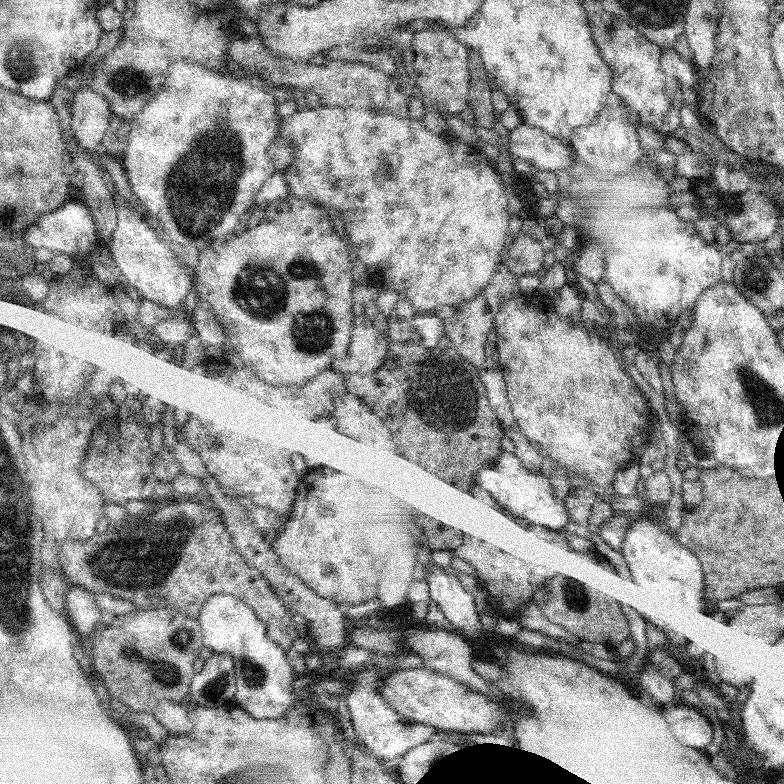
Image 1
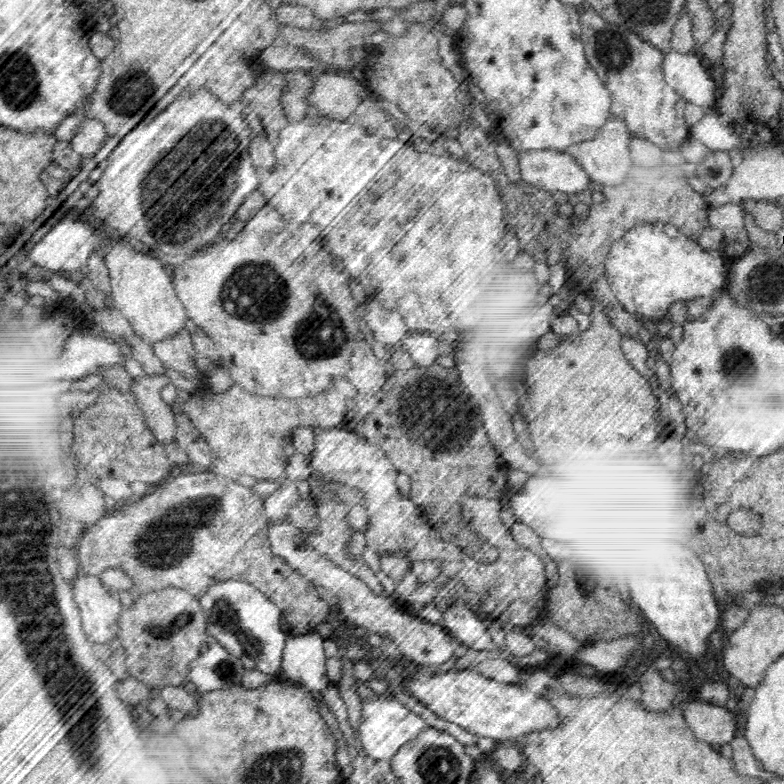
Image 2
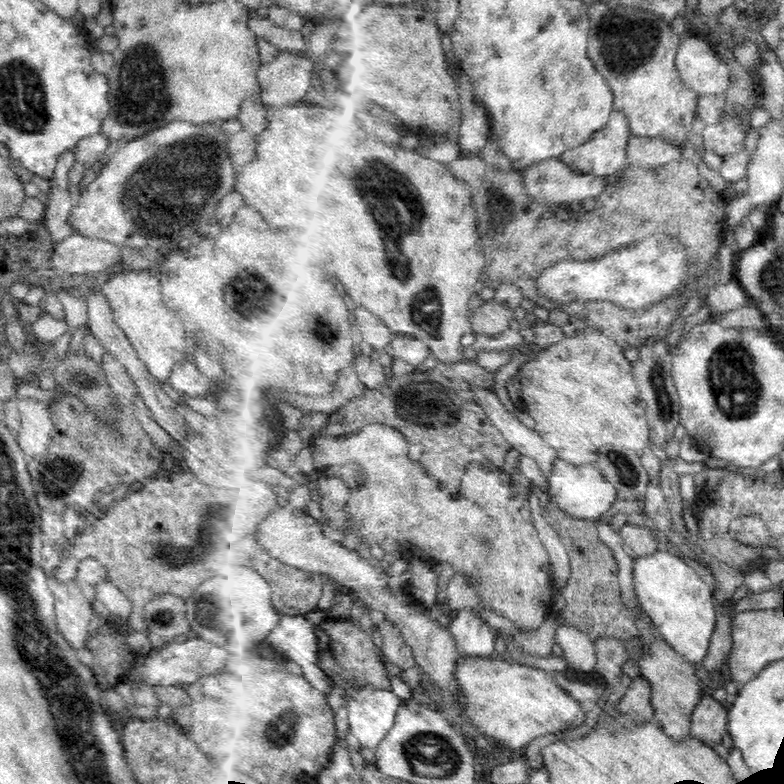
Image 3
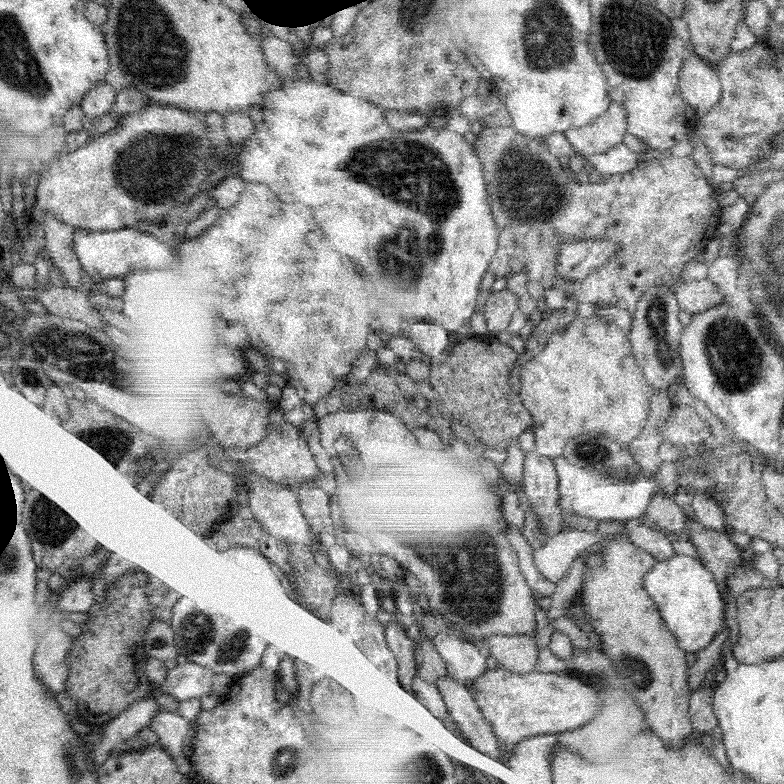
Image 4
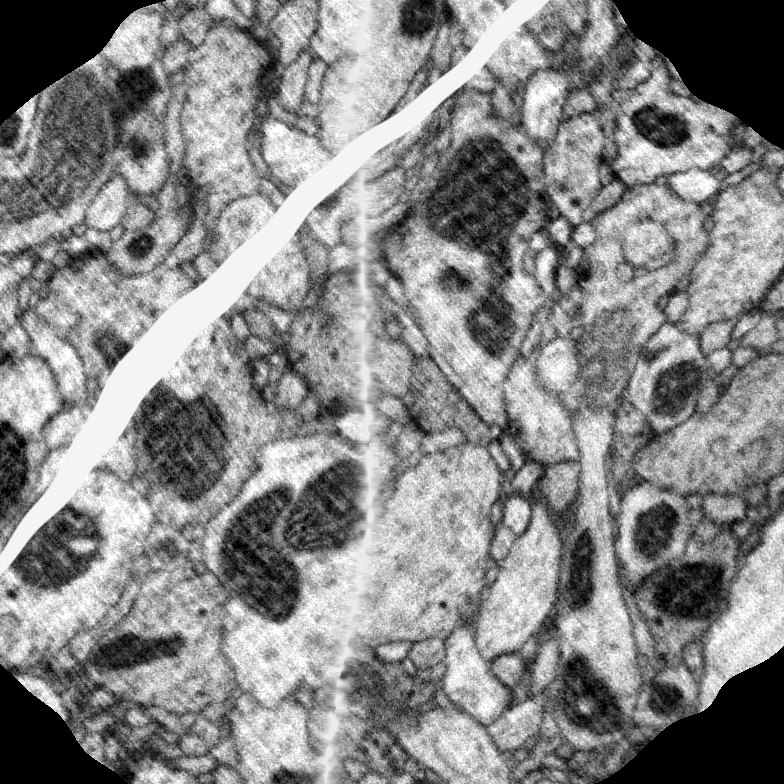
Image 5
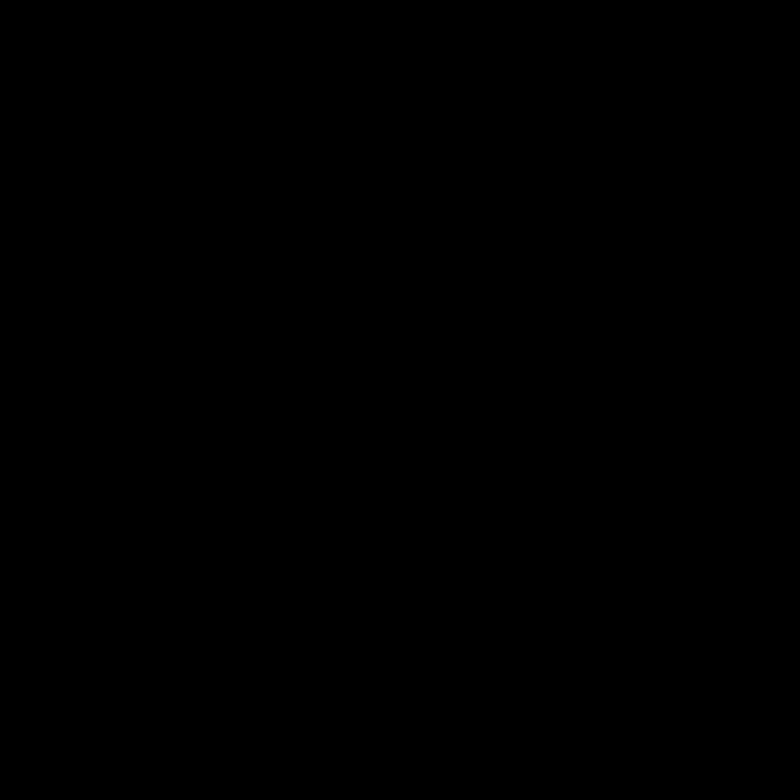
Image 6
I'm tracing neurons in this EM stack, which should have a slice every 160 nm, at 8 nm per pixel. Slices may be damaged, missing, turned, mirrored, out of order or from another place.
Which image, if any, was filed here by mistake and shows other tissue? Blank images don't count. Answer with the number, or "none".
none

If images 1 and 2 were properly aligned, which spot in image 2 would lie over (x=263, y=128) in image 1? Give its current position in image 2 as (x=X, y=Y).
(x=254, y=144)

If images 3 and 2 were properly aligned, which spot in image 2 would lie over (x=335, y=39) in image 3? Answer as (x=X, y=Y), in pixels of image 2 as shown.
(x=340, y=35)

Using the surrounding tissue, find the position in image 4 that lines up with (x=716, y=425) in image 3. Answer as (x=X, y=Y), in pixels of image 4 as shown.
(x=723, y=400)

